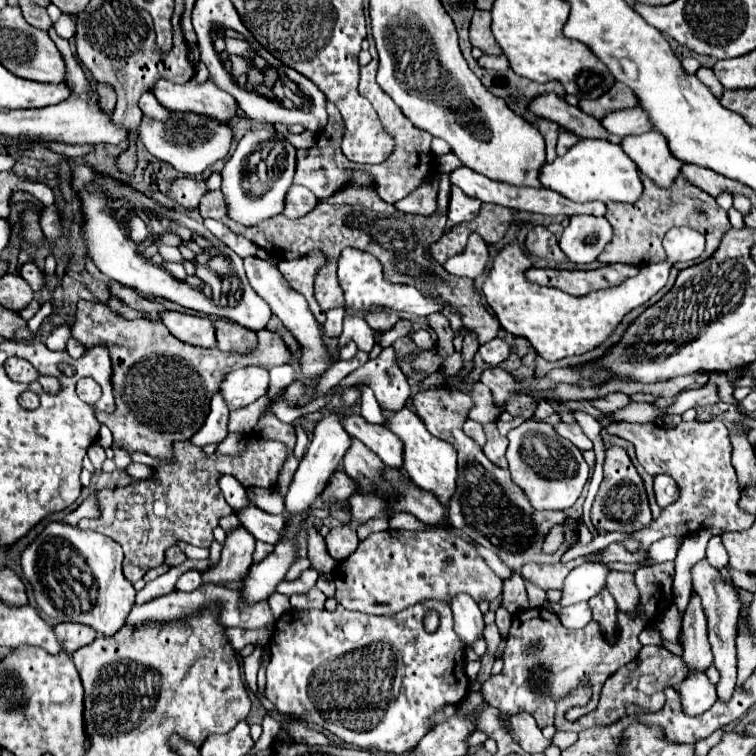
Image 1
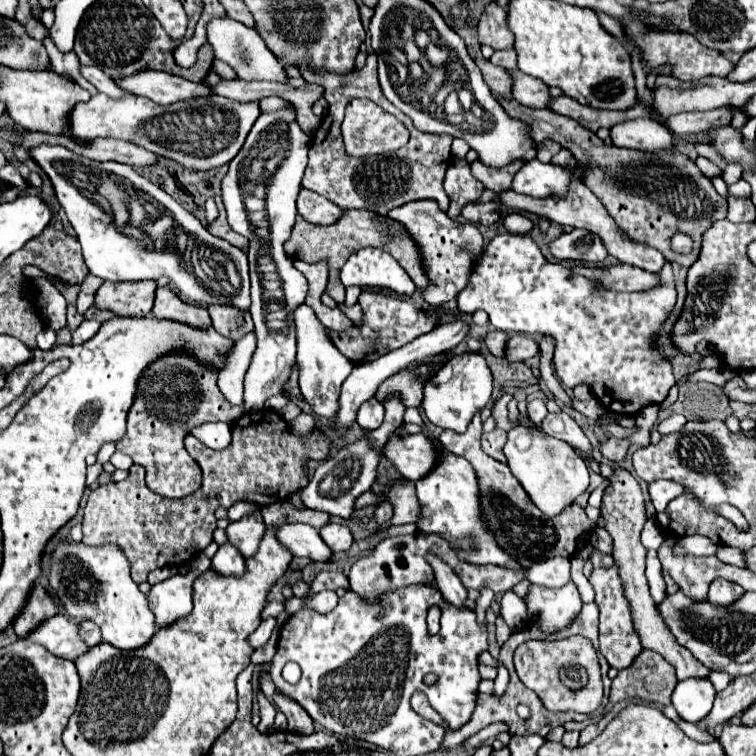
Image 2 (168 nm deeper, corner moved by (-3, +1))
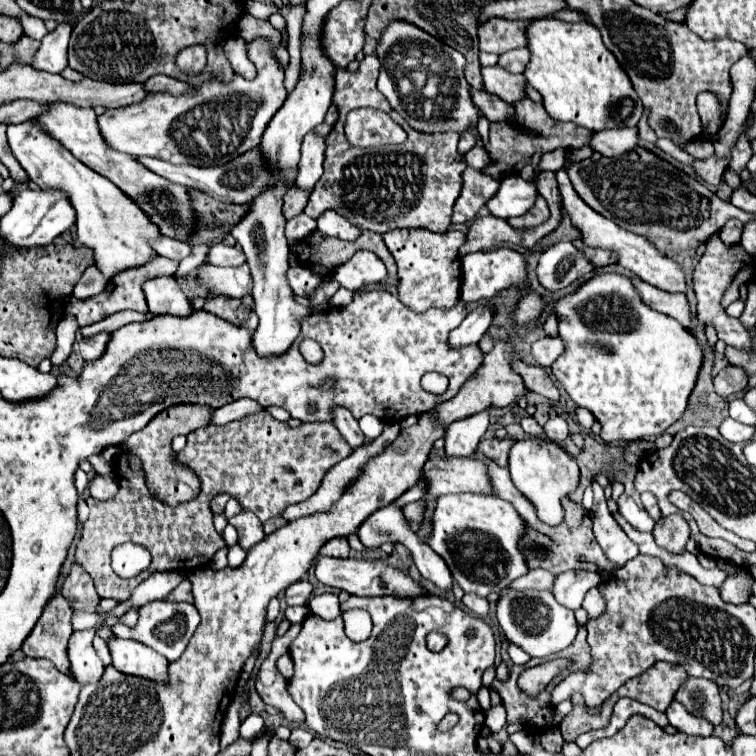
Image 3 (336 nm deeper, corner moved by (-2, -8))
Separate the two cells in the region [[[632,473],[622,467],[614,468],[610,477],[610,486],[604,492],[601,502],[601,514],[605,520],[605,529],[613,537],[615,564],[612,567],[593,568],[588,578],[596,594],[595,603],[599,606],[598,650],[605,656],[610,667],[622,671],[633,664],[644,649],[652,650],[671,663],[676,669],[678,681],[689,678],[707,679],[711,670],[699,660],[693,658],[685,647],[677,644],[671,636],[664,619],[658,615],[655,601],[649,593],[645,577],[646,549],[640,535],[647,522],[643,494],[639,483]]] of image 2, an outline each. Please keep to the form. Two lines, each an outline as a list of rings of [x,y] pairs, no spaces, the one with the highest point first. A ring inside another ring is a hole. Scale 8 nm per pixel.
[[[622,467],[614,468],[614,474],[610,477],[610,486],[604,492],[601,502],[601,514],[605,520],[605,529],[613,537],[613,554],[615,564],[618,565],[621,580],[625,588],[625,597],[632,609],[633,622],[644,649],[652,650],[671,663],[676,669],[678,681],[685,681],[689,678],[707,679],[711,670],[705,667],[699,660],[693,658],[685,647],[677,644],[671,636],[664,619],[658,615],[655,601],[649,593],[649,585],[645,577],[646,549],[641,543],[640,535],[647,522],[643,494],[639,483],[632,473]]]
[[[614,564],[612,567],[593,568],[592,575],[588,578],[596,594],[595,603],[599,606],[599,633],[598,650],[605,656],[610,667],[622,671],[637,660],[641,652],[644,651],[640,635],[638,635],[632,617],[632,609],[627,597],[625,588],[621,580],[619,567]]]

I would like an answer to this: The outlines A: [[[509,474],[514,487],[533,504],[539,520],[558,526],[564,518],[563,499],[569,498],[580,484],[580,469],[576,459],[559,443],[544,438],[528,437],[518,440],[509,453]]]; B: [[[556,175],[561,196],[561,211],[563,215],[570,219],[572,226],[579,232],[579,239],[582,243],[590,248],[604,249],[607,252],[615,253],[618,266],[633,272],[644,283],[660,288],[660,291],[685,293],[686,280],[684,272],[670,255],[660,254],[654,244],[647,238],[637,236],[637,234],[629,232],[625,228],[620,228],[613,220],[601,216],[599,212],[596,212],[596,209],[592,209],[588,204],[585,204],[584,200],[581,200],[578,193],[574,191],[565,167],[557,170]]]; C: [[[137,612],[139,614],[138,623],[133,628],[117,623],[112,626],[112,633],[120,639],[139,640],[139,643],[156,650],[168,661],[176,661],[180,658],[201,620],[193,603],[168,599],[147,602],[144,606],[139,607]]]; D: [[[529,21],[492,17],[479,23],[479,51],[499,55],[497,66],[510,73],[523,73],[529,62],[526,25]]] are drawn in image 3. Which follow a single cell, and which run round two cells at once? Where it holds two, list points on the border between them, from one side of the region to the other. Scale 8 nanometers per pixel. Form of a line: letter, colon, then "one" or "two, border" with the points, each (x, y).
A: one
B: one
C: one
D: two, border (526, 47), (515, 47), (499, 55)

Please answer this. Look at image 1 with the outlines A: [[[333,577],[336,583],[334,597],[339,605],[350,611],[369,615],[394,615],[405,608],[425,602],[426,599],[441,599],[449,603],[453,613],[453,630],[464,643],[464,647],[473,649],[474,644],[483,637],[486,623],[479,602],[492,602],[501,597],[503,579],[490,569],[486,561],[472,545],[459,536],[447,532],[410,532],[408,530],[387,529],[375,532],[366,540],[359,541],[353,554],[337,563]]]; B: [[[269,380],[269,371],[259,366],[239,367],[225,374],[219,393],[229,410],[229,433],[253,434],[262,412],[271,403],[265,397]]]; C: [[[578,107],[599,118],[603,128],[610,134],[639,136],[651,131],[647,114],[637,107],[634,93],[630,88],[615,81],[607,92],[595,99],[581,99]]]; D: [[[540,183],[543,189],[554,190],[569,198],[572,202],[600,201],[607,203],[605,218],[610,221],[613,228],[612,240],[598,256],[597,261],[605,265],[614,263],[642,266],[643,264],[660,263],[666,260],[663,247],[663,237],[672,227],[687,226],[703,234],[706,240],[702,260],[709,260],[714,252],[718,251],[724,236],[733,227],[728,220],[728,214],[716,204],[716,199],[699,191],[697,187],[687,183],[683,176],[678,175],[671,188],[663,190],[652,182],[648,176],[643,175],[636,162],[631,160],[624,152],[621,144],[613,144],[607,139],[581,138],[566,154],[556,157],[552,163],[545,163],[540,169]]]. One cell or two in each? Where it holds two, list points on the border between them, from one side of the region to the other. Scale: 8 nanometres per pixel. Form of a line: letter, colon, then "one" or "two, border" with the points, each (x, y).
A: two, border (448, 602), (458, 594), (466, 594), (478, 603)
B: two, border (264, 395), (261, 395), (246, 406), (229, 411)
C: two, border (636, 107), (614, 108), (605, 112), (599, 118)
D: two, border (642, 174), (640, 176), (642, 190), (636, 200), (633, 202), (612, 200), (607, 203)

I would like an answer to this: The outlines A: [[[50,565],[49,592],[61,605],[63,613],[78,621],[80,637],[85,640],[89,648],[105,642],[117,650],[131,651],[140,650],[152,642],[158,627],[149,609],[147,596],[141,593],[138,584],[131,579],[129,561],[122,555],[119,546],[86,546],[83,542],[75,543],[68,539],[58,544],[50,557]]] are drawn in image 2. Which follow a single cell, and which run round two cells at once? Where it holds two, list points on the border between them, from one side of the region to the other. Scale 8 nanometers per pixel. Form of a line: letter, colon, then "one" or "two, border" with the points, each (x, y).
A: two, border (78, 622), (84, 619), (92, 620), (99, 628), (103, 641)

